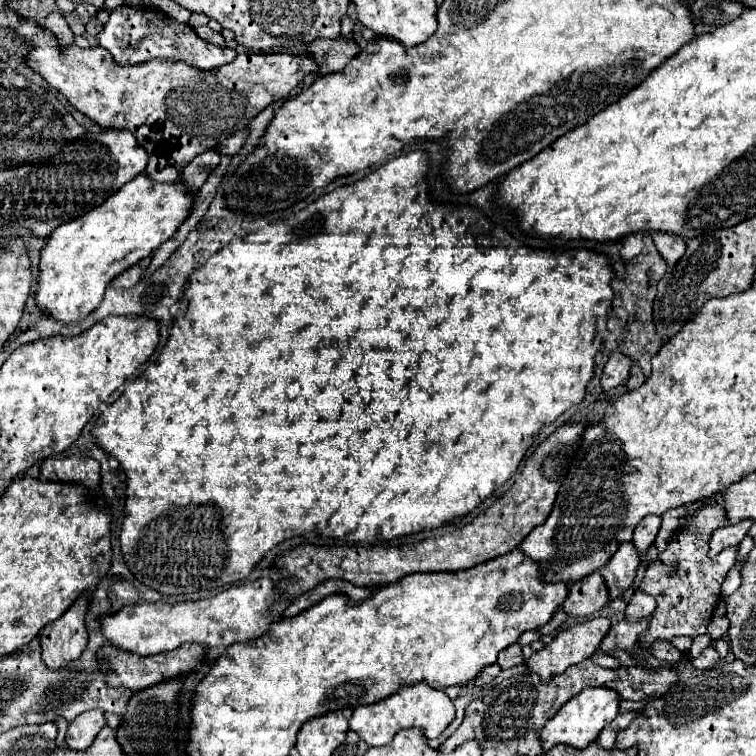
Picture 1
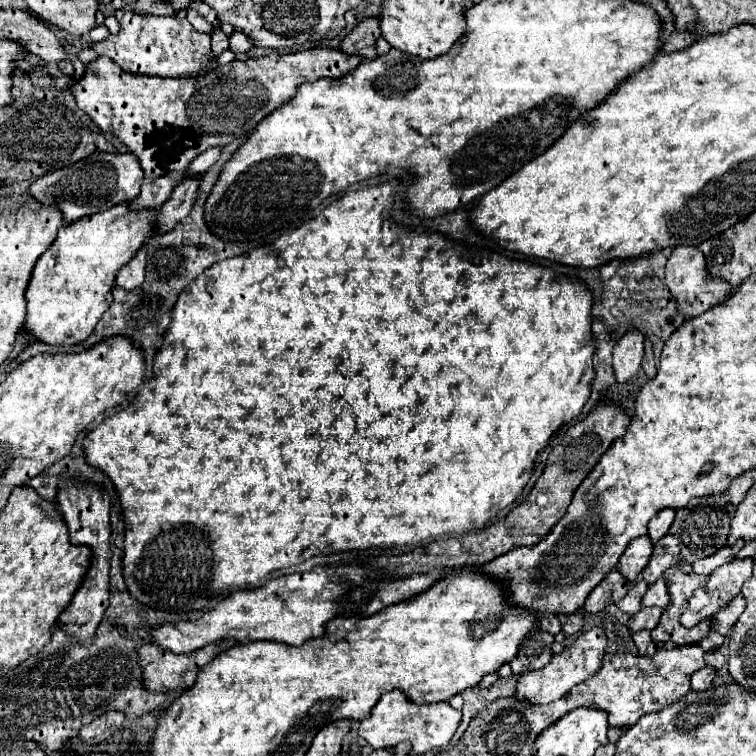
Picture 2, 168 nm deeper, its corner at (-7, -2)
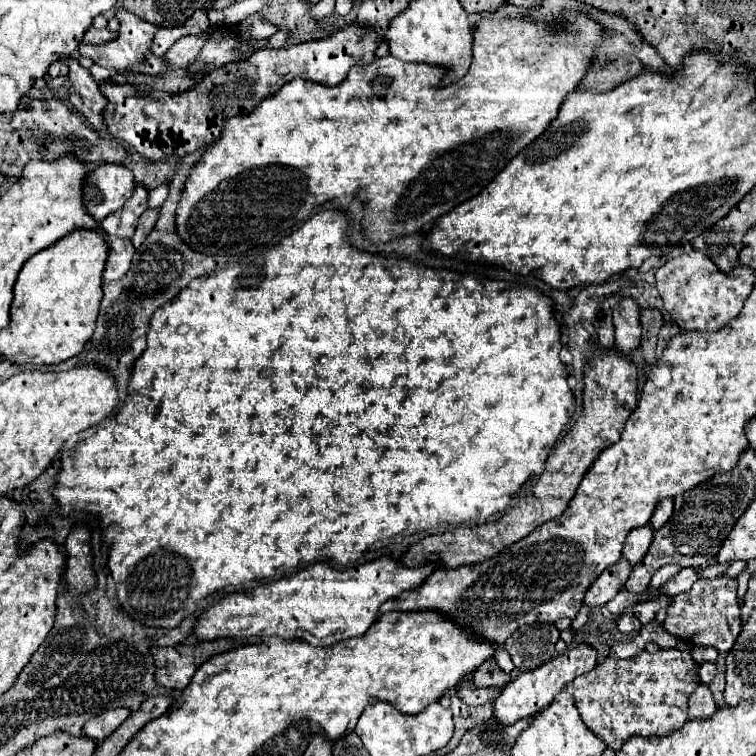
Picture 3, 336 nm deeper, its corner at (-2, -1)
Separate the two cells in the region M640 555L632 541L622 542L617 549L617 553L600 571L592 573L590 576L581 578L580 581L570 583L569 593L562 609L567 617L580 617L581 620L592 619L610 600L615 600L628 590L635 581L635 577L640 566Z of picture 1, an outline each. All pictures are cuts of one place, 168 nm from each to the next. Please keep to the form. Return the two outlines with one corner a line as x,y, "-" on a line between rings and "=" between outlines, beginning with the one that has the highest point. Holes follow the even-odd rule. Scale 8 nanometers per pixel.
632,541
622,542
617,553
613,554
611,560
600,568
610,600
622,597
633,585
640,566
639,562
640,555
=
600,571
570,583
569,593
562,609
567,617
580,617
581,620
592,619
610,598
605,581

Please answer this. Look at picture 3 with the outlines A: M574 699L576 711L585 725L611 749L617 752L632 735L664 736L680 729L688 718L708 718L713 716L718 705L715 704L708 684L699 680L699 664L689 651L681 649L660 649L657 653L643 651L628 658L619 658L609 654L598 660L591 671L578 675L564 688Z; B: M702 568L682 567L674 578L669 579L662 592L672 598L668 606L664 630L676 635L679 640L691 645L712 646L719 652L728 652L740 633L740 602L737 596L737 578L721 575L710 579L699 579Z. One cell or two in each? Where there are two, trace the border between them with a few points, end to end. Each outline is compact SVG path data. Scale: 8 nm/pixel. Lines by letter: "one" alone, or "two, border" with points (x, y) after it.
A: two, border (700, 682), (688, 696), (688, 717)
B: two, border (698, 578), (688, 590), (679, 592), (671, 597)

